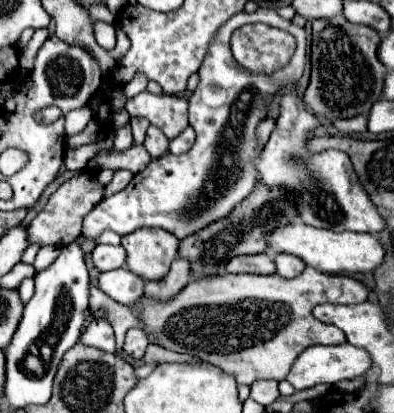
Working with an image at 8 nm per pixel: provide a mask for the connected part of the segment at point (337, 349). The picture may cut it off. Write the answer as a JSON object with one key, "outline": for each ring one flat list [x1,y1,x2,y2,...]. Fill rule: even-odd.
{"outline":[[349,342,345,344,335,344,335,346,311,346,309,350,301,352,301,356,297,358,297,362,293,364,291,372,287,374,287,382,291,382,291,386,295,390,305,390,317,384,337,384,341,380,353,380,363,376,371,366,371,356,369,352,365,352,363,348,357,348]]}

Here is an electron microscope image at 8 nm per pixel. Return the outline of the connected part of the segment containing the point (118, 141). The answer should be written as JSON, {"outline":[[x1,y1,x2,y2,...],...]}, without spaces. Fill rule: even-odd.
{"outline":[[125,126,125,128,121,128,121,130,117,130,117,134,115,134,115,150,117,152,123,152,123,150,127,150,129,146,131,146,131,142,133,142,133,136,131,136,131,126]]}

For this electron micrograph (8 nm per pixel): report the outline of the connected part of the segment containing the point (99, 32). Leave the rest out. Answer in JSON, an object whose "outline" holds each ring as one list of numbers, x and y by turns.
{"outline":[[97,22,95,24,95,38,103,50,113,50,115,48,115,26,107,24,107,22]]}

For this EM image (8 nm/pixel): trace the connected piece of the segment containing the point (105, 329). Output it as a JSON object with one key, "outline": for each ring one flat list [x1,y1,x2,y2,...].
{"outline":[[93,318,87,332,81,336,81,344,95,346,105,352,115,352,115,334,111,324,107,324,101,318]]}

